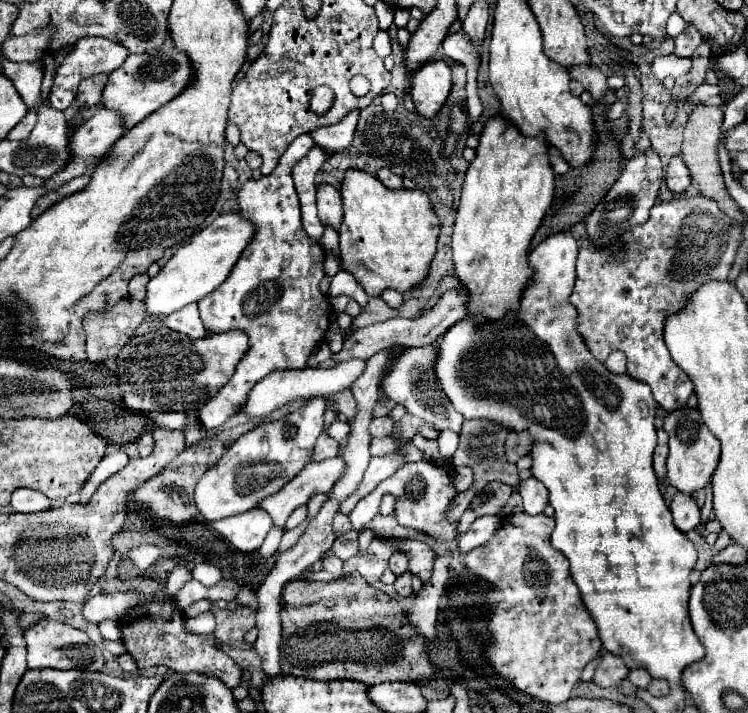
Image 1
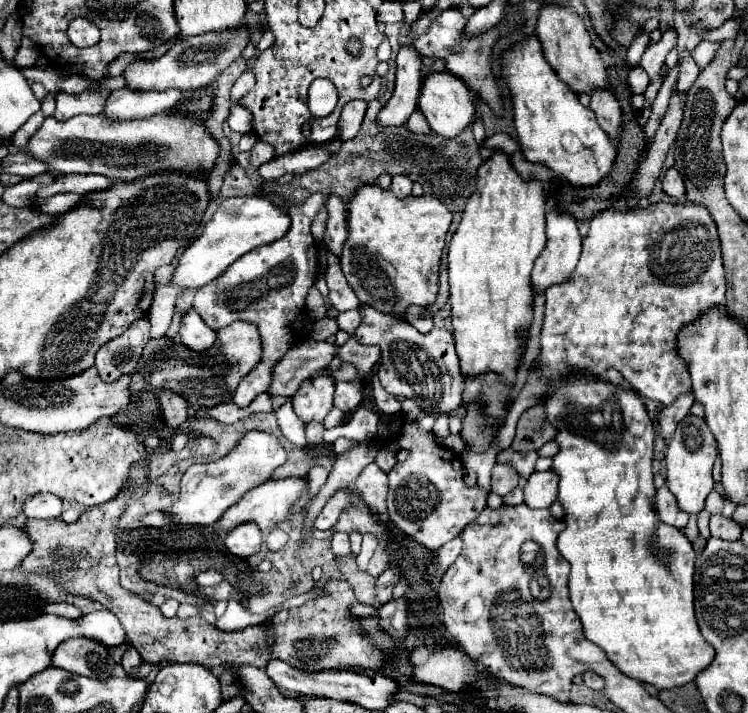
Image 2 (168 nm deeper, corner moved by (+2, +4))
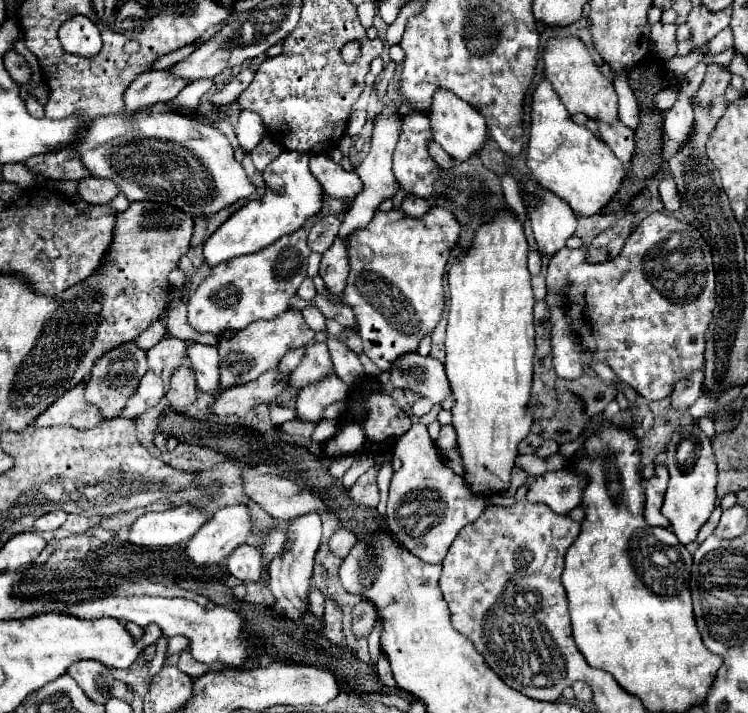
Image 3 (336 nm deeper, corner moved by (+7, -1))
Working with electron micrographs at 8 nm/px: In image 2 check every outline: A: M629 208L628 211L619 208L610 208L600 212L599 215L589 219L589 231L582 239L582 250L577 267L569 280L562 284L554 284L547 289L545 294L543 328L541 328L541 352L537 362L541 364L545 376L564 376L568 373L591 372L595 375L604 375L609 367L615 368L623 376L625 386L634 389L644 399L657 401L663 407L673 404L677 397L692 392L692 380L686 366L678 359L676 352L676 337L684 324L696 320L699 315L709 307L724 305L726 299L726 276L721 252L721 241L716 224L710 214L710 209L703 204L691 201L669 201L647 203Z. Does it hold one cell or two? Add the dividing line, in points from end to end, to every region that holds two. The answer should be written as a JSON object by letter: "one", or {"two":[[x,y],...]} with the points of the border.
{"A":"one"}

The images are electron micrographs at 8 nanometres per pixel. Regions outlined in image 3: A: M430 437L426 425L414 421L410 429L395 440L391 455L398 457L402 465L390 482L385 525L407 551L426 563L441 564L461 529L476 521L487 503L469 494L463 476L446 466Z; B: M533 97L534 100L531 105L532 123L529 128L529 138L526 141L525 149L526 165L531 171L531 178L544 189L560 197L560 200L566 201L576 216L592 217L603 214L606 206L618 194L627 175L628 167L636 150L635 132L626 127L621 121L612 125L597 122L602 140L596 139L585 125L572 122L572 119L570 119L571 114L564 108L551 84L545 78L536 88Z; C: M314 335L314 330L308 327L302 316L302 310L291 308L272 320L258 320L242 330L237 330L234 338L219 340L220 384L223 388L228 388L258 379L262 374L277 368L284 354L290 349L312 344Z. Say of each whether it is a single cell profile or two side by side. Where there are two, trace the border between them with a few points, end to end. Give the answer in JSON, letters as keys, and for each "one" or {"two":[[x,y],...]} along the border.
{"A":"one","B":{"two":[[602,139],[622,162],[629,165]]},"C":"one"}

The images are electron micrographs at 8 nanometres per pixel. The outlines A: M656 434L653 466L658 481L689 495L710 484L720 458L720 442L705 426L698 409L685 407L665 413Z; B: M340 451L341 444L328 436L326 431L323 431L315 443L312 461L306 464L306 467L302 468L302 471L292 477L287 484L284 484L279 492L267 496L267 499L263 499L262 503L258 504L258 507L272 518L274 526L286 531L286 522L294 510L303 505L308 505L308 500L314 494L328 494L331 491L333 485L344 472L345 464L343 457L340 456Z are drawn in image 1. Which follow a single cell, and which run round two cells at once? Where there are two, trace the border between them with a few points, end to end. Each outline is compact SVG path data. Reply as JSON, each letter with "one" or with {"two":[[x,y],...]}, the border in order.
{"A":{"two":[[660,425],[667,433],[665,481]]},"B":{"two":[[339,455],[336,454],[323,460],[312,461]]}}

